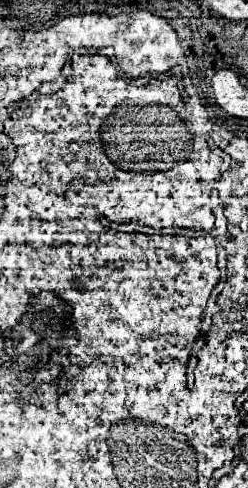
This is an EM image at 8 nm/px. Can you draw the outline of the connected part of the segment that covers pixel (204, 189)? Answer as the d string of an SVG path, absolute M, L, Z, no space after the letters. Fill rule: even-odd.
M192 157L188 161L176 163L168 171L154 173L134 173L118 169L114 163L114 175L94 175L94 187L130 187L130 195L138 195L138 205L118 203L118 223L136 221L140 225L150 225L154 229L162 227L192 227L208 233L214 228L215 215L212 212L212 189L216 179L222 175L222 157Z

